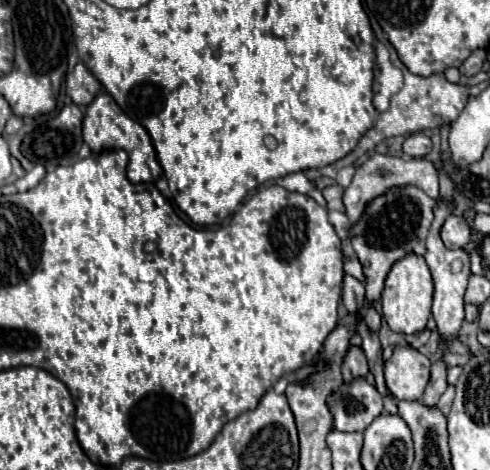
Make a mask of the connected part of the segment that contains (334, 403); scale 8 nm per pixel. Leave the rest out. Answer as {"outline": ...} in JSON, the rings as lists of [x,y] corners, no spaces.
{"outline":[[[354,379],[350,385],[344,383],[330,395],[328,405],[338,431],[364,431],[384,411],[380,393],[366,379]]]}

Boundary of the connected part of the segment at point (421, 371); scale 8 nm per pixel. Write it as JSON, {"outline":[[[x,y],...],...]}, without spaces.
{"outline":[[[394,347],[392,357],[384,363],[388,391],[398,401],[418,401],[430,381],[430,367],[428,357],[416,349]]]}

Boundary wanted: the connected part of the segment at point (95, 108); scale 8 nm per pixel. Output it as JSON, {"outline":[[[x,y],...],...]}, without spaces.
{"outline":[[[108,93],[96,95],[96,99],[86,107],[84,119],[82,119],[82,131],[84,131],[84,143],[99,153],[106,150],[122,149],[128,153],[128,179],[132,183],[148,183],[161,176],[162,169],[158,163],[154,145],[150,135],[142,125],[132,121]]]}

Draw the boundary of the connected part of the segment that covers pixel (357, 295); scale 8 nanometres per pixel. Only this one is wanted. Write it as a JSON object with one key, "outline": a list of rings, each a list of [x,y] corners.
{"outline":[[[352,275],[344,277],[344,293],[342,293],[342,303],[344,307],[354,313],[356,309],[360,309],[364,305],[364,287],[360,285],[358,279],[354,279]]]}

